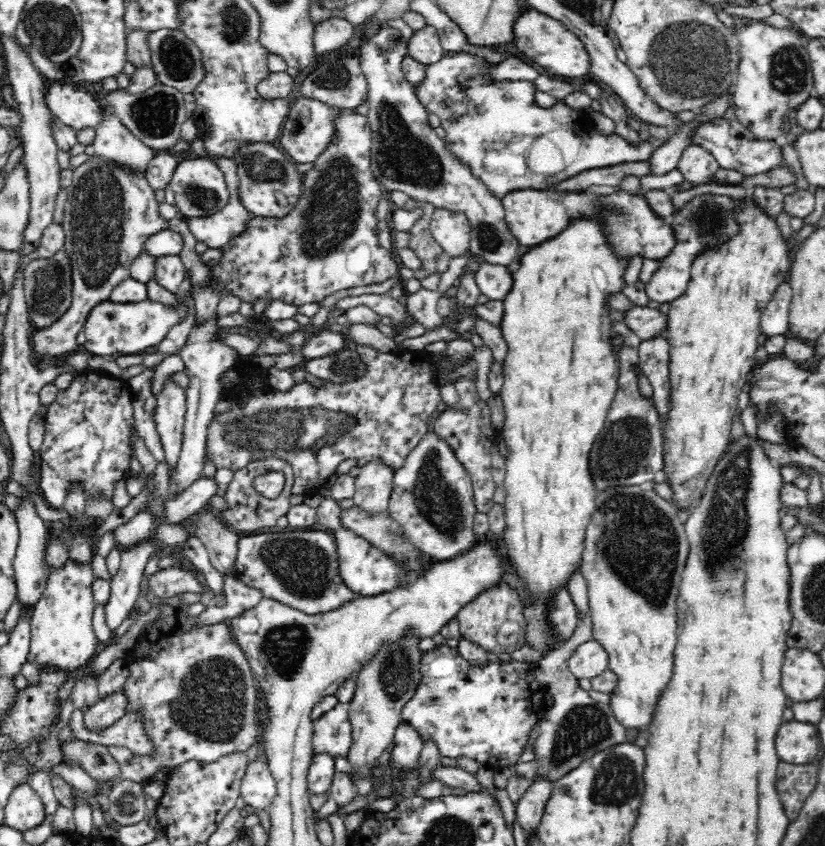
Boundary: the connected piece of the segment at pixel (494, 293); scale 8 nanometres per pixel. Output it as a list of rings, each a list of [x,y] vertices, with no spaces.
[[[484,261],[476,271],[476,280],[489,300],[504,300],[514,286],[513,273],[506,266]]]

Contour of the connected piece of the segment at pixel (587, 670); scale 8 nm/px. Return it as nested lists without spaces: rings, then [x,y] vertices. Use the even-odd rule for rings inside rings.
[[[594,638],[577,646],[569,660],[569,669],[578,678],[594,678],[609,669],[609,654]]]

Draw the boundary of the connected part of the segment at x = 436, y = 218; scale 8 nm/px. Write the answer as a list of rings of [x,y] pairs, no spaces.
[[[434,208],[429,217],[434,238],[450,257],[459,256],[468,250],[472,239],[472,223],[466,210]]]

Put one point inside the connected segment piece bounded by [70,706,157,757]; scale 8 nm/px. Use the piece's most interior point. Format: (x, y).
(129, 730)

